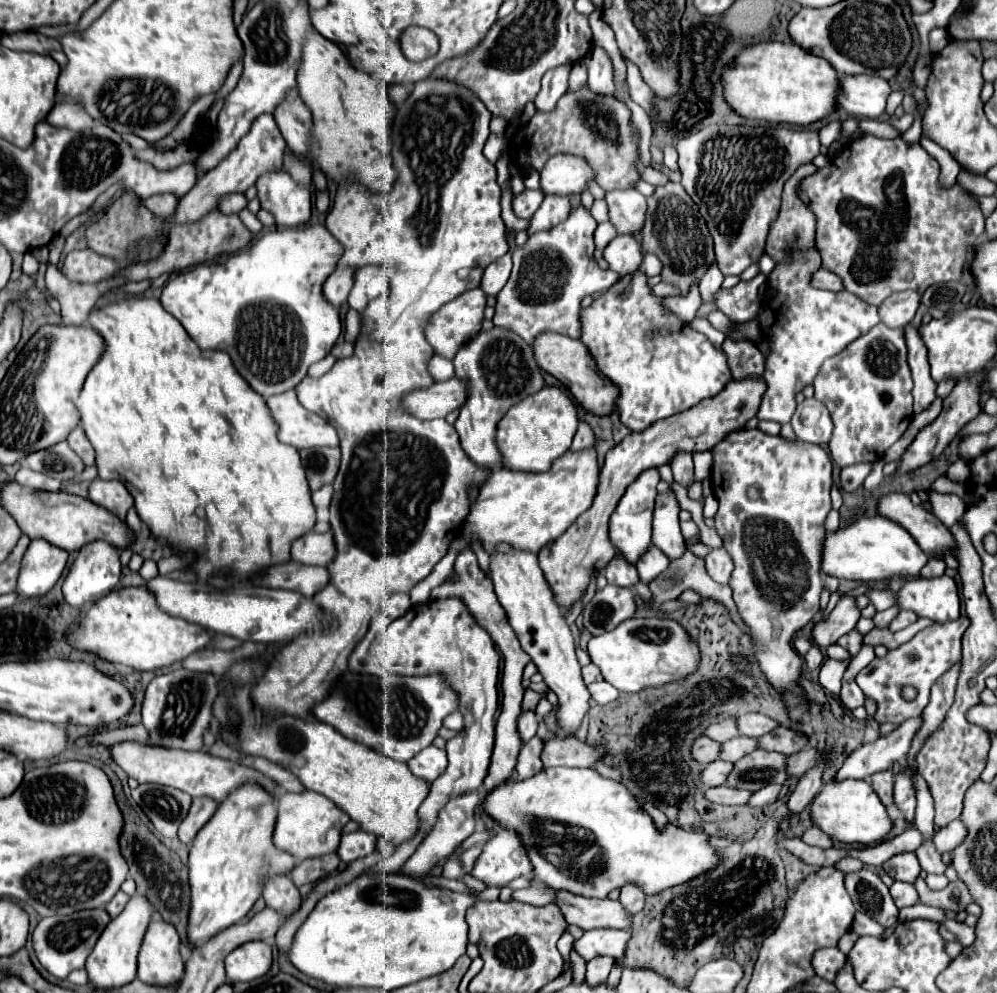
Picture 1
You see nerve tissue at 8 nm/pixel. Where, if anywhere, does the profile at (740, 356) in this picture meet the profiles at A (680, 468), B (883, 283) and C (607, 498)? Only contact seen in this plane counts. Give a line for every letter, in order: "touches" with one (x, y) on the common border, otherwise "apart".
A: apart
B: apart
C: touches (747, 376)

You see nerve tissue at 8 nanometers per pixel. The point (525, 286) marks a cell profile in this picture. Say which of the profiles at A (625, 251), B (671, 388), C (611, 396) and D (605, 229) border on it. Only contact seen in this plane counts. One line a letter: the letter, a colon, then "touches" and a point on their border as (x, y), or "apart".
A: touches (615, 272)
B: touches (581, 323)
C: touches (557, 333)
D: touches (593, 236)

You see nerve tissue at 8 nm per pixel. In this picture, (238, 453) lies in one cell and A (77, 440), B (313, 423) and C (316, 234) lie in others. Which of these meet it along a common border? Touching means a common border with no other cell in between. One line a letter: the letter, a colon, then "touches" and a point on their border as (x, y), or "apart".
A: touches (88, 442)
B: touches (276, 428)
C: touches (211, 348)

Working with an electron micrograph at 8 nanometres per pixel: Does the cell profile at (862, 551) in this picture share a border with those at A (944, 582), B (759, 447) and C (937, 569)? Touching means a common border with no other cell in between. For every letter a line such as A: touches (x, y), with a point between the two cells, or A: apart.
A: touches (911, 577)
B: touches (822, 554)
C: touches (924, 567)

